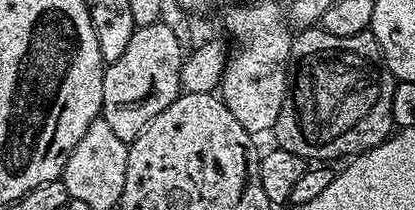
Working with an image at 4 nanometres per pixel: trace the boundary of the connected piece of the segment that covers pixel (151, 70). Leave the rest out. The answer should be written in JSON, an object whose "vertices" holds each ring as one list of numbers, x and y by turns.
{"vertices":[[140,25,133,39,125,46,121,59,110,62,103,71,103,111,101,120,109,123,113,135,125,142,132,142,145,131,145,127,169,103,179,98,179,76,184,55,176,36,169,27,158,25]]}

